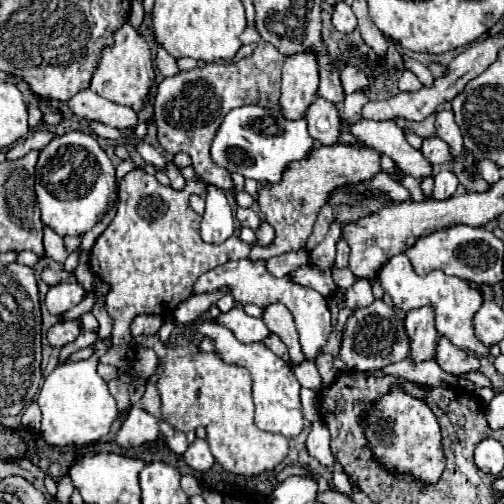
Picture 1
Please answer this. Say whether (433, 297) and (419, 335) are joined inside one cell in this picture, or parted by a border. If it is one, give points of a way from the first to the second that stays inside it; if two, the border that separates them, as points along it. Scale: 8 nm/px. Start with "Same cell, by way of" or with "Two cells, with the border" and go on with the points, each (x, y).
Two cells, with the border (407, 312), (413, 311), (417, 308), (432, 308), (433, 324), (435, 324), (436, 331), (438, 332), (438, 335), (440, 337)

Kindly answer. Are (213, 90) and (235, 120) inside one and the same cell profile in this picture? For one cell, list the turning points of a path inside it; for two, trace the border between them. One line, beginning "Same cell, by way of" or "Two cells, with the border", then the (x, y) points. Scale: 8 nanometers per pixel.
Two cells, with the border (209, 150), (213, 134), (216, 134), (221, 118), (224, 118), (228, 111), (244, 105), (259, 105), (274, 111)

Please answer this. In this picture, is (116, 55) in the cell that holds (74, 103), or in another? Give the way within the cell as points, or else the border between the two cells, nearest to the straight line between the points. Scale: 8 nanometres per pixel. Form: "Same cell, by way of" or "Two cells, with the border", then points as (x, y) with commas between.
Two cells, with the border (89, 88), (94, 93), (100, 95), (100, 97), (104, 97), (104, 99), (108, 99), (112, 103), (118, 103), (118, 105), (131, 107), (137, 112)

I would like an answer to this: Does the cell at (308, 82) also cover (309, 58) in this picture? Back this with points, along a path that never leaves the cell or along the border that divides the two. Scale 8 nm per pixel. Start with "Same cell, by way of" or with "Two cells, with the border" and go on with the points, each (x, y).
Same cell, by way of (312, 77)

